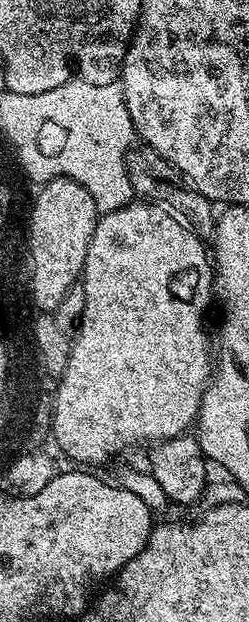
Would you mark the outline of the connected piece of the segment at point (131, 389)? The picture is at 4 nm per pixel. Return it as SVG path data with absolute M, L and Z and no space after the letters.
M130 202L119 210L104 213L98 219L95 234L91 234L91 246L87 246L83 273L87 302L83 306L81 323L77 325L69 345L67 366L58 384L52 416L52 439L57 439L58 446L71 459L81 463L78 465L101 464L116 452L123 451L128 444L137 444L140 440L170 440L186 435L196 425L201 399L211 379L211 336L205 333L205 311L209 308L209 299L212 301L215 296L215 268L206 245L204 248L201 244L204 244L202 237L196 236L169 209L152 202Z

